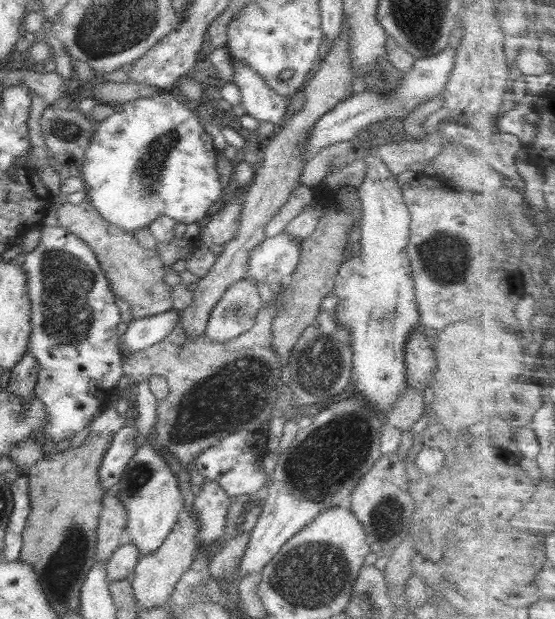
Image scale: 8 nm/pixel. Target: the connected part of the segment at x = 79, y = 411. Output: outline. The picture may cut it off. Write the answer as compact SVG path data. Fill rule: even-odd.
M42 225L41 231L38 245L21 258L31 302L31 334L27 350L34 355L39 366L34 394L43 402L47 412L42 431L55 446L66 446L76 432L92 423L98 408L104 410L118 400L114 387L122 378L124 356L119 351L117 327L122 321L115 303L118 297L88 244L60 225Z

